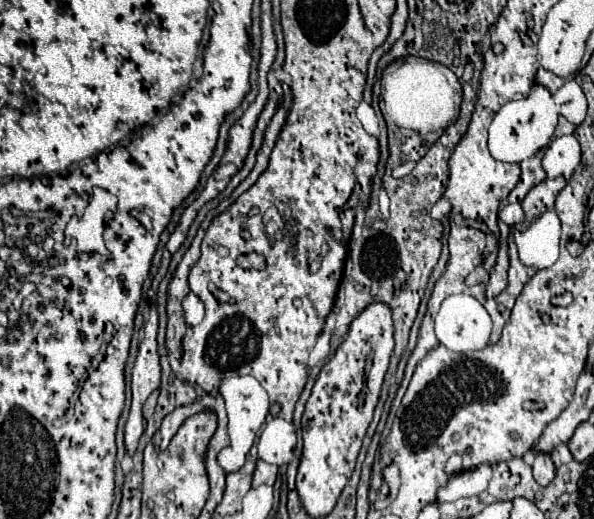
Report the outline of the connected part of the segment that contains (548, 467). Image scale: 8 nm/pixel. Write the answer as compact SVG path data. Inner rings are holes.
M538 452L536 460L532 464L532 470L534 470L536 482L542 484L542 486L548 486L552 482L552 478L554 478L554 462L552 462L550 454Z

